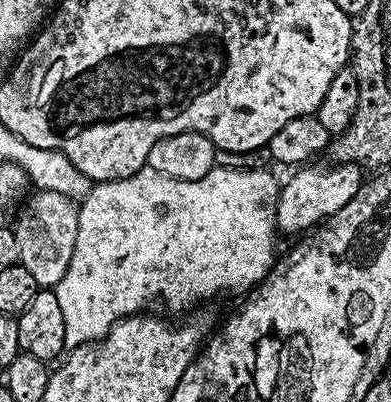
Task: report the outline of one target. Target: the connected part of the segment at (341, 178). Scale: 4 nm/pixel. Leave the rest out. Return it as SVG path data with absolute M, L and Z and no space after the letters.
M331 164L330 169L302 167L290 182L281 186L275 209L275 226L279 232L304 233L344 207L364 184L363 170L356 165Z

